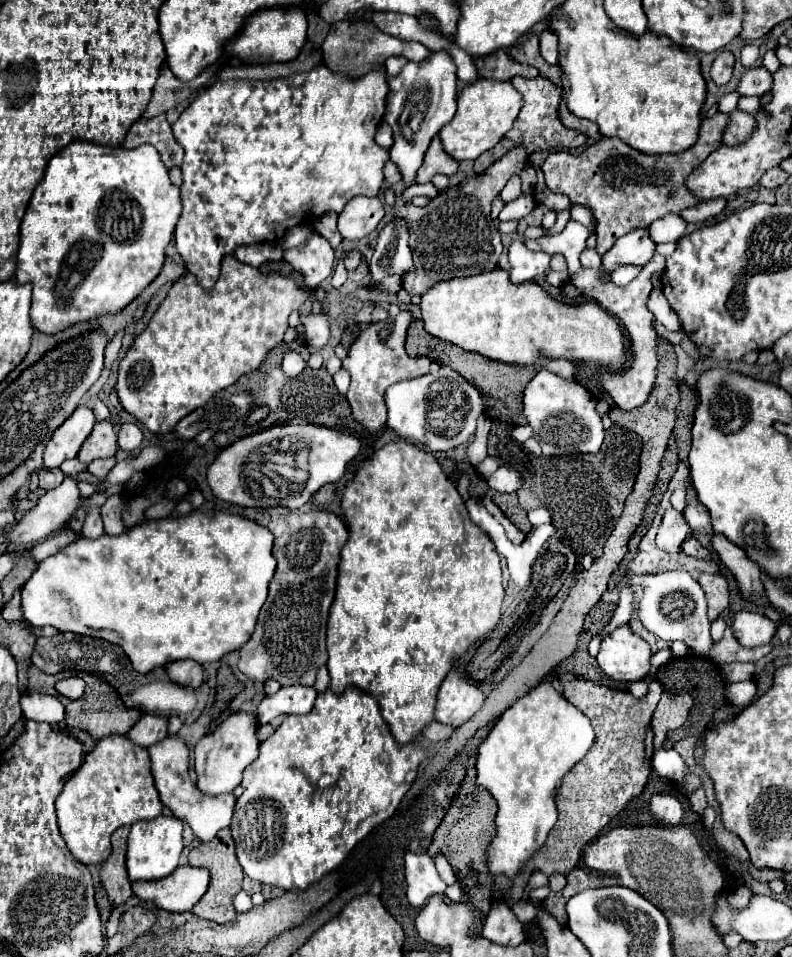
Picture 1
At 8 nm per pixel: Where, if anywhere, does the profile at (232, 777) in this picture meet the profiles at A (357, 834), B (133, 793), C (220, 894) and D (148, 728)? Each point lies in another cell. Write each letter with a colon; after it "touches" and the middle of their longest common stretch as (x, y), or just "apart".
A: touches (250, 764)
B: apart
C: apart
D: apart

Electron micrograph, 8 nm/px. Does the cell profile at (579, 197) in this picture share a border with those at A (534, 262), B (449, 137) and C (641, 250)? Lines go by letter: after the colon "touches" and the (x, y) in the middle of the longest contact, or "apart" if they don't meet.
A: apart
B: apart
C: touches (622, 236)

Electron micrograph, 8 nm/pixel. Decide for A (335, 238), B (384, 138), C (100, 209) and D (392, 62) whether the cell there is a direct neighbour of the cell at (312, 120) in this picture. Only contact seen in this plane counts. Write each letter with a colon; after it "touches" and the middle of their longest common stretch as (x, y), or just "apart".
A: touches (323, 214)
B: touches (375, 139)
C: touches (179, 215)
D: touches (384, 69)

